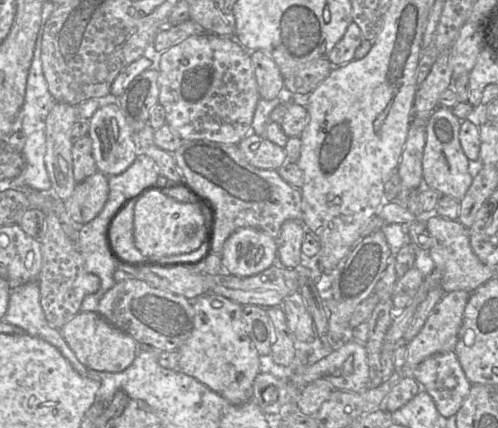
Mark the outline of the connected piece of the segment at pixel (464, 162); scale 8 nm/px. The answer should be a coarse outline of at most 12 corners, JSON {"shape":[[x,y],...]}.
{"shape":[[437,107],[426,123],[424,187],[460,202],[473,177],[461,120]]}

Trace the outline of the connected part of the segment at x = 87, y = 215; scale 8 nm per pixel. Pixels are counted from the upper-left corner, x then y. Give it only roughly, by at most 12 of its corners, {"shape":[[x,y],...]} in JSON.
{"shape":[[96,171],[64,201],[75,224],[101,212],[108,177]]}

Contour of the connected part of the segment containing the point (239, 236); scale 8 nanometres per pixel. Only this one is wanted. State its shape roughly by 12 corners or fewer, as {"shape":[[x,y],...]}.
{"shape":[[239,228],[225,241],[225,272],[253,276],[277,263],[277,240]]}

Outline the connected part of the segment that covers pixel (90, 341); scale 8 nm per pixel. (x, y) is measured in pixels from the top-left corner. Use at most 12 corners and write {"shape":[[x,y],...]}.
{"shape":[[97,312],[59,330],[77,359],[122,372],[137,342]]}

